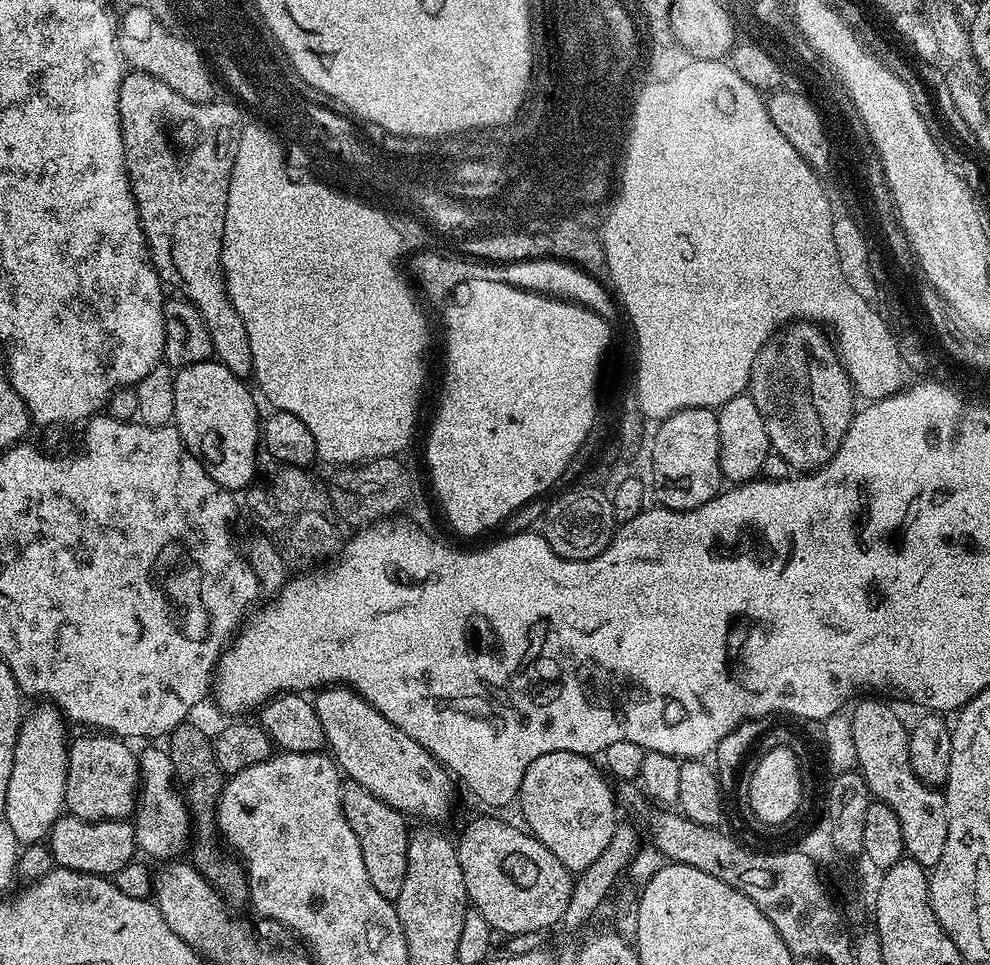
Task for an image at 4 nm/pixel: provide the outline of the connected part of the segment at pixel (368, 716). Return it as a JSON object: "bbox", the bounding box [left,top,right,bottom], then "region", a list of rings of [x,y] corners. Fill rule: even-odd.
{"bbox":[314,686,456,822],"region":[[[343,686],[321,688],[315,693],[314,703],[318,722],[322,722],[325,745],[329,749],[332,747],[330,749],[332,759],[351,783],[362,785],[366,790],[370,790],[370,794],[374,794],[374,798],[386,802],[408,818],[421,816],[424,819],[421,821],[436,822],[432,820],[444,820],[451,814],[452,799],[455,798],[456,792],[452,789],[454,780],[449,769],[439,760],[435,760],[418,742],[414,742],[410,734],[394,726],[394,722],[382,718],[382,714],[378,714],[378,710],[374,710],[370,702],[357,696],[350,688]]]}

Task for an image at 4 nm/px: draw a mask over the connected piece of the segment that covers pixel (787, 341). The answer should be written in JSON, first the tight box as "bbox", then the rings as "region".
{"bbox":[747,322,854,470],"region":[[[816,322],[786,324],[772,339],[766,341],[758,358],[754,358],[747,391],[764,416],[771,451],[781,455],[796,470],[815,470],[827,464],[840,449],[842,438],[854,415],[850,378],[840,363],[840,356],[829,333]]]}

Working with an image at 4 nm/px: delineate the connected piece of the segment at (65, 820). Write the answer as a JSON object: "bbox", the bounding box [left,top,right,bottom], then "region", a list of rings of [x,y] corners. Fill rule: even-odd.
{"bbox":[46,814,136,878],"region":[[[64,814],[48,833],[46,843],[59,867],[112,878],[122,866],[133,863],[136,830],[128,820],[79,820],[74,815]]]}

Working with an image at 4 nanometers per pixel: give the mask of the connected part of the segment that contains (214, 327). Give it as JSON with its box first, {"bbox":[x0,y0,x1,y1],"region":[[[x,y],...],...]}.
{"bbox":[118,70,253,378],"region":[[[132,70],[120,83],[118,114],[124,143],[124,165],[134,202],[138,206],[140,225],[144,231],[144,241],[148,243],[151,262],[160,273],[161,281],[180,280],[183,299],[197,308],[209,331],[213,357],[226,366],[230,374],[248,378],[253,375],[250,338],[246,338],[246,326],[242,326],[242,318],[238,318],[238,310],[228,296],[228,283],[224,280],[224,267],[220,261],[230,178],[242,131],[241,109],[235,103],[216,103],[195,104],[182,98],[182,94],[170,90],[166,82]]]}

